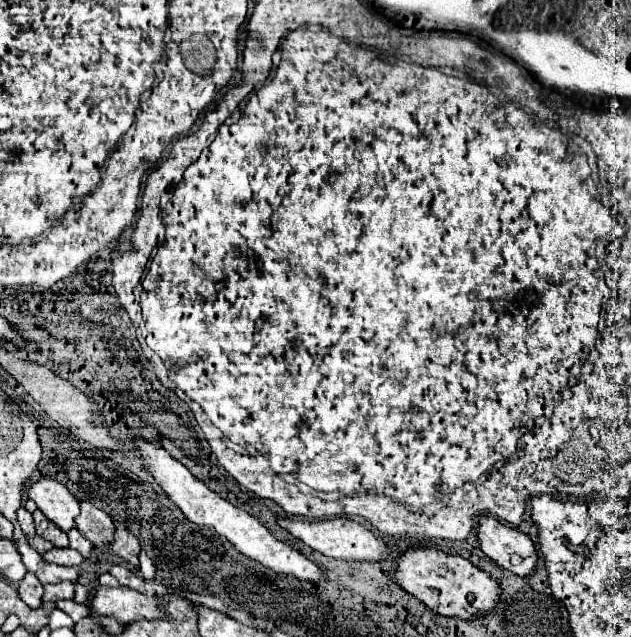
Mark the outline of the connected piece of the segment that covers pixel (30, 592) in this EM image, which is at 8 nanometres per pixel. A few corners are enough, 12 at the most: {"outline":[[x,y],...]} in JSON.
{"outline":[[29,572],[19,582],[19,596],[29,608],[41,606],[43,584]]}

